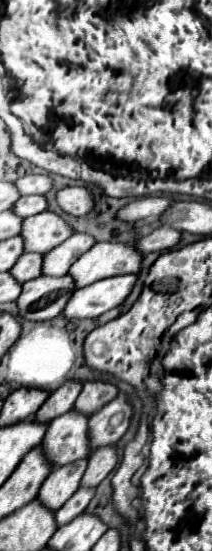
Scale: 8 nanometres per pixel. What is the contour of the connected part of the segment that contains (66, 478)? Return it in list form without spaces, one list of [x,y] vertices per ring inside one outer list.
[[[87,458],[77,460],[73,464],[65,464],[65,468],[55,468],[47,476],[37,498],[47,508],[53,508],[53,510],[61,508],[65,504],[65,500],[69,500],[69,496],[73,496],[73,492],[79,488],[85,468],[87,468]]]

